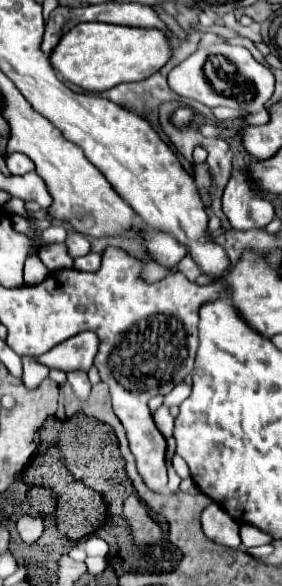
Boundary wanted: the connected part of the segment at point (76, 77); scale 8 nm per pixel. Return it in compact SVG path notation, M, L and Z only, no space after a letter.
M80 23L60 39L50 63L66 81L72 81L88 91L104 91L126 81L148 79L168 63L172 49L170 39L166 39L166 35L162 35L158 29Z

